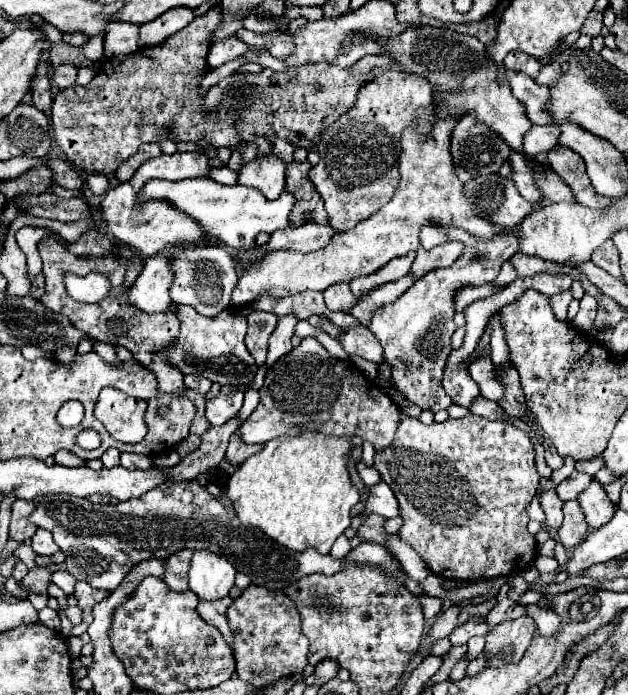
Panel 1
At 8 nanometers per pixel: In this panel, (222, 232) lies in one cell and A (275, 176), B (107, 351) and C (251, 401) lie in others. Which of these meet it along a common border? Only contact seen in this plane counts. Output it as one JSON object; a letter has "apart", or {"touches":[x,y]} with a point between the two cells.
{"A":{"touches":[261,191]},"B":"apart","C":"apart"}

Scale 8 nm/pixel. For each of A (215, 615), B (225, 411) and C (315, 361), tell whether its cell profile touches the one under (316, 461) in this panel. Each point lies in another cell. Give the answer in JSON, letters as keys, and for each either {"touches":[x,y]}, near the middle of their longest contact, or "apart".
{"A":"apart","B":"apart","C":{"touches":[309,429]}}

